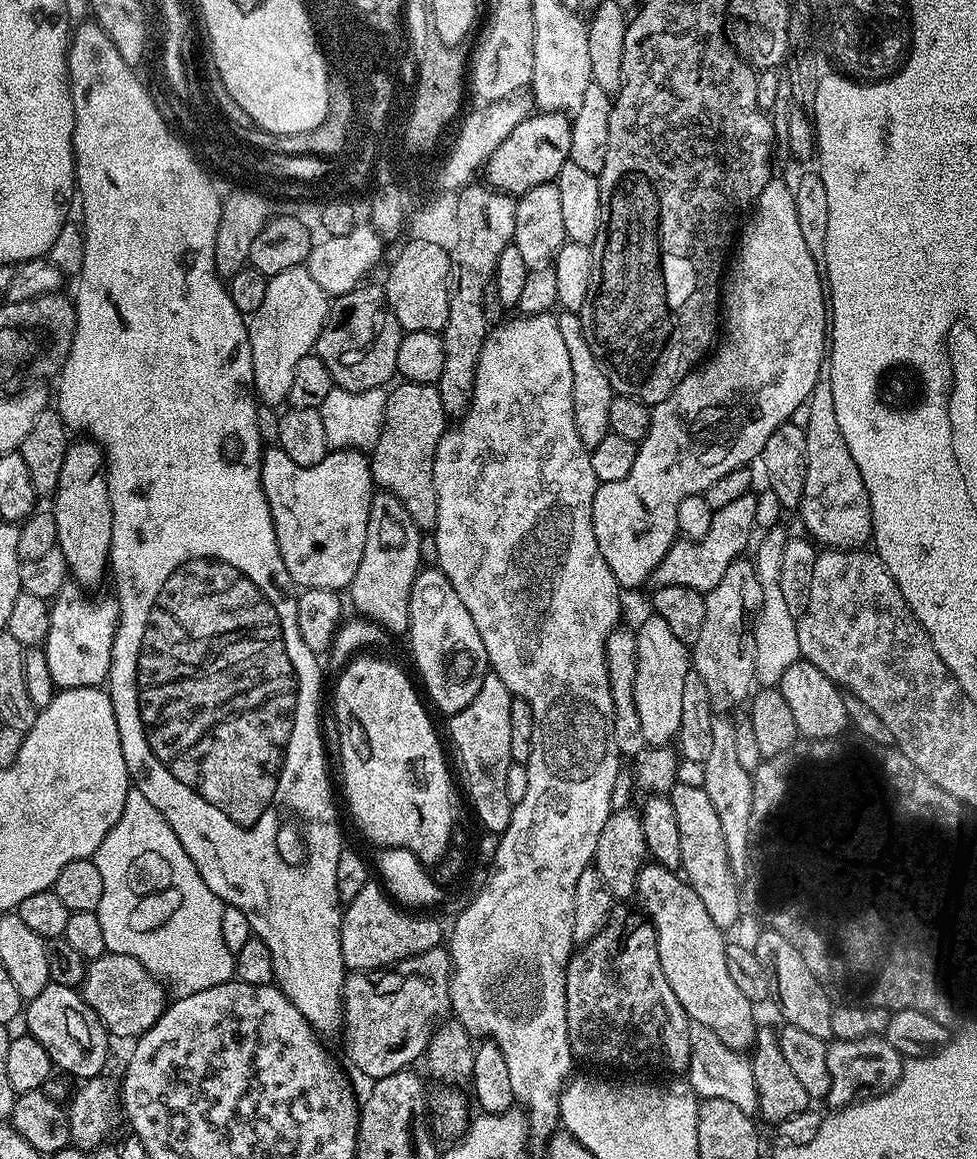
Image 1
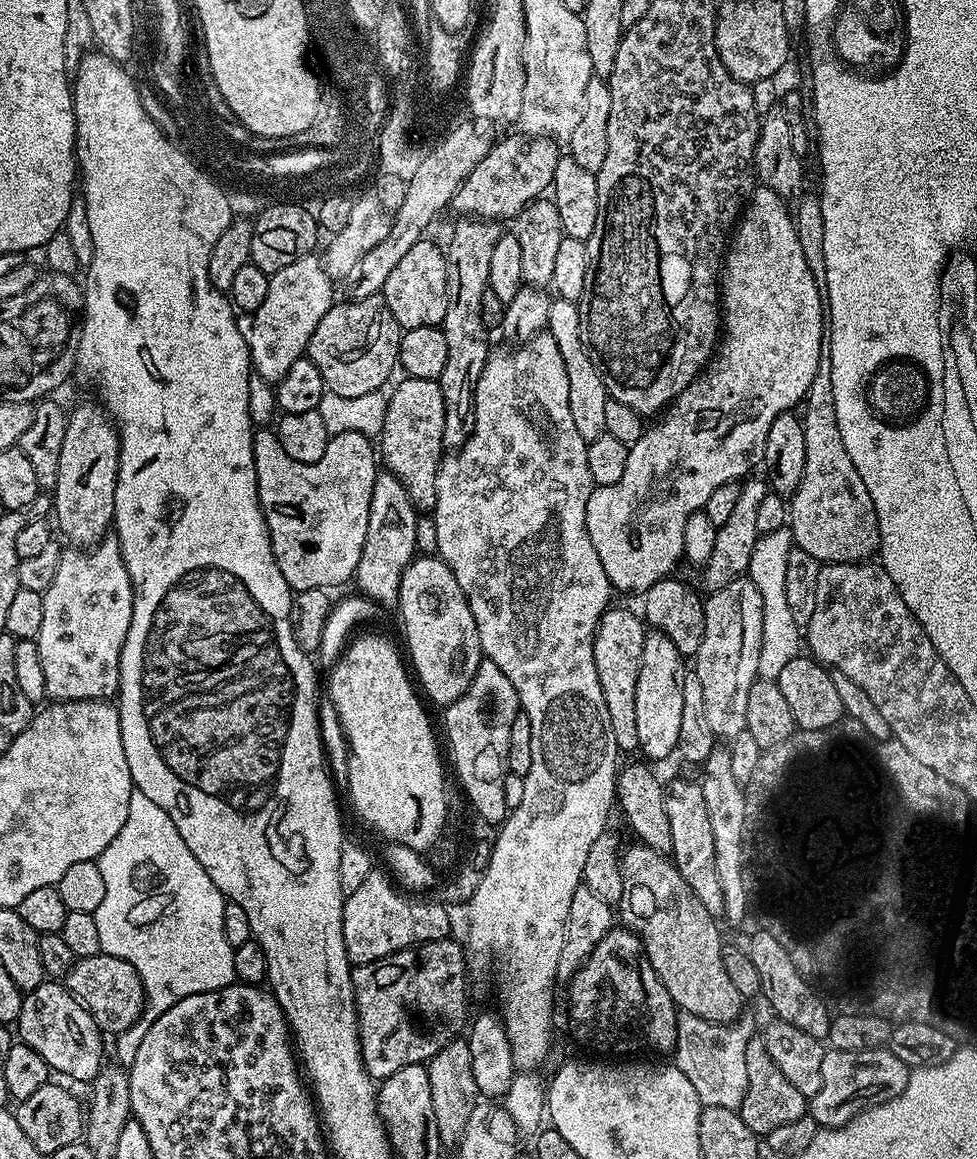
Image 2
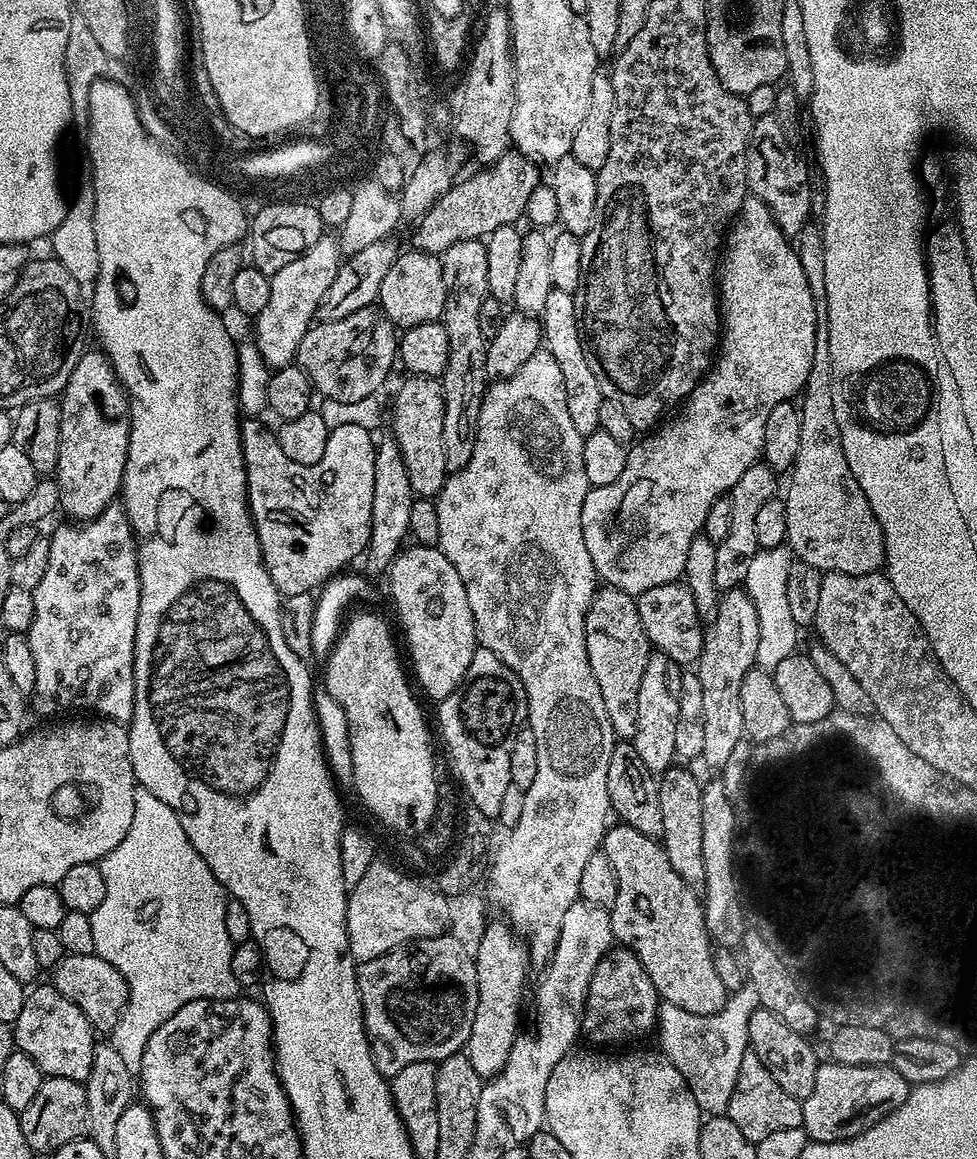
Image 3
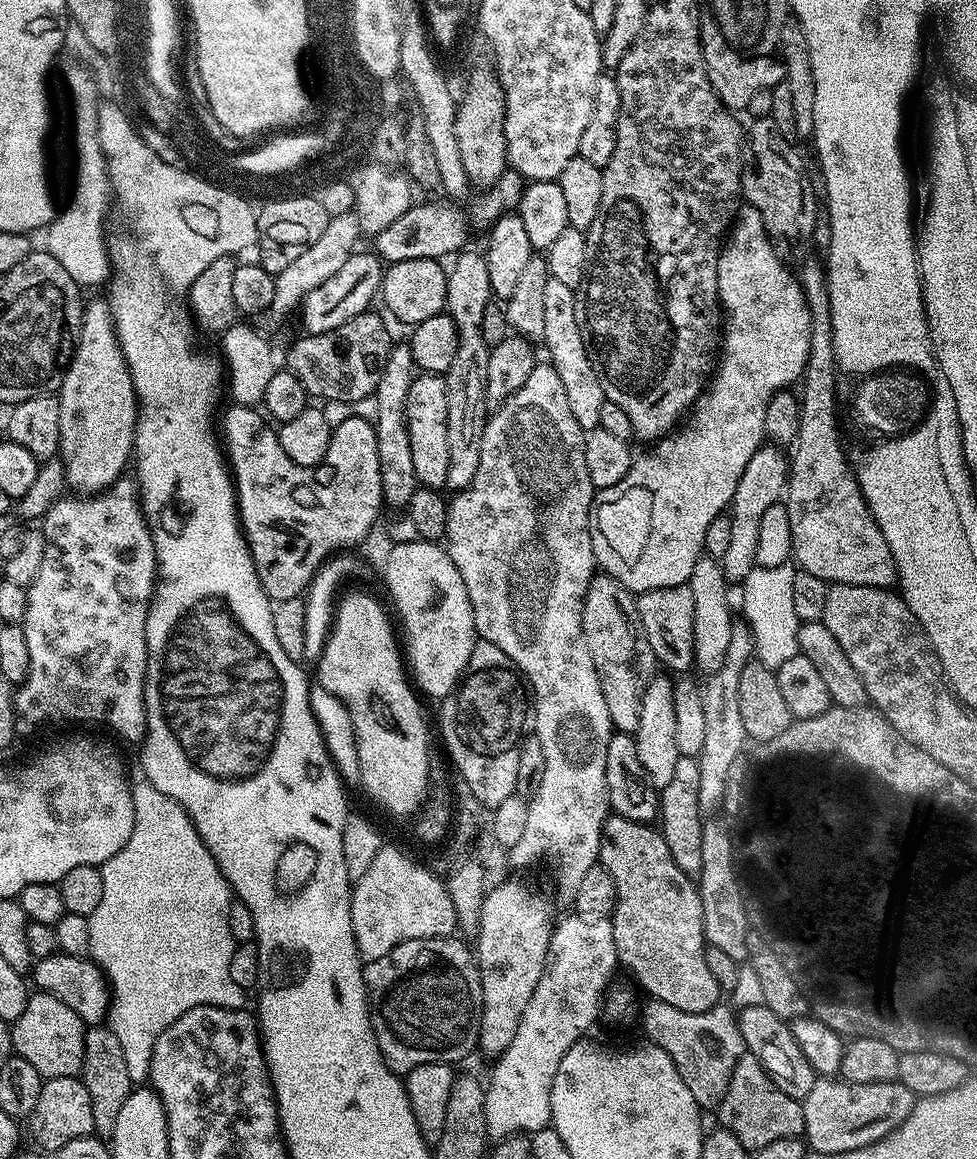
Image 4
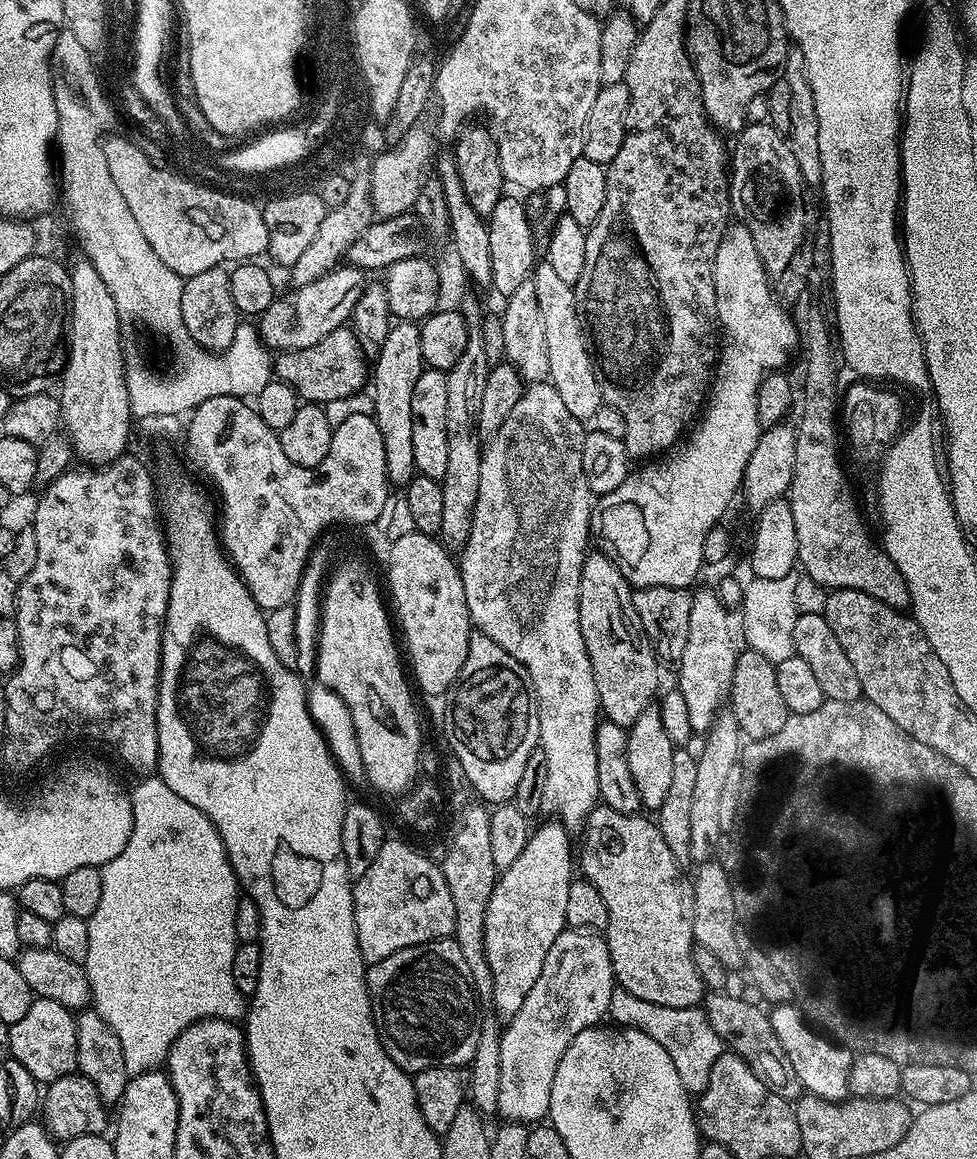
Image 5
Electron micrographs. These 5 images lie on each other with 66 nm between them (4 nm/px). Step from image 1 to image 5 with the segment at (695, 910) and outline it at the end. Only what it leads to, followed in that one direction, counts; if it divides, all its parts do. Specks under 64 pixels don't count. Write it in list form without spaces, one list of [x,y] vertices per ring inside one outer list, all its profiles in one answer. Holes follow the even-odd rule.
[[[601,803],[588,816],[582,829],[584,835],[584,849],[578,852],[578,868],[582,871],[583,879],[591,882],[594,887],[602,894],[602,902],[606,902],[606,910],[608,911],[608,927],[606,929],[606,939],[608,941],[608,949],[610,950],[610,962],[612,969],[616,975],[616,983],[623,991],[629,992],[634,998],[642,998],[642,1002],[654,1002],[658,1006],[674,1006],[675,1008],[694,1008],[697,1007],[705,999],[706,989],[702,978],[698,974],[698,970],[694,966],[694,958],[692,957],[692,949],[694,947],[694,890],[692,889],[692,880],[684,877],[681,861],[674,858],[674,854],[670,854],[670,846],[666,846],[666,838],[662,838],[659,823],[650,821],[644,817],[644,814],[631,816],[630,814],[622,814],[618,810],[614,810],[610,805]]]

